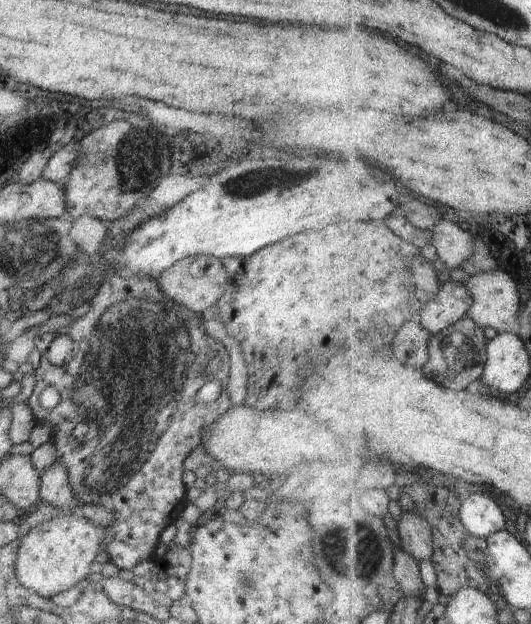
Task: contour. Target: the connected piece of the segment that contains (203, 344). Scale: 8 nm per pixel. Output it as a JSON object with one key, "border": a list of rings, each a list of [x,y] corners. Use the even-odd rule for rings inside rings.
{"border":[[[122,273],[113,275],[113,278],[105,280],[105,284],[98,288],[97,294],[89,301],[89,312],[82,317],[73,320],[73,324],[69,324],[57,330],[59,333],[52,340],[48,350],[43,350],[41,354],[40,366],[36,370],[36,385],[33,394],[26,401],[27,406],[33,410],[34,418],[37,423],[49,424],[51,426],[51,436],[56,448],[56,460],[61,462],[67,470],[68,481],[76,498],[81,500],[82,505],[95,504],[97,506],[105,506],[111,512],[115,512],[112,529],[115,532],[114,540],[108,544],[106,551],[110,554],[110,560],[115,566],[125,570],[132,570],[139,562],[145,559],[154,558],[154,550],[159,542],[161,531],[170,524],[174,524],[179,518],[186,506],[186,485],[181,481],[184,472],[183,462],[190,452],[199,444],[201,444],[201,436],[207,430],[209,424],[213,424],[217,418],[221,418],[230,408],[229,393],[220,394],[219,400],[215,403],[202,404],[197,399],[197,392],[210,379],[205,377],[201,368],[205,364],[207,354],[213,356],[222,356],[223,360],[229,362],[228,355],[224,353],[222,345],[207,332],[207,328],[203,326],[205,319],[202,314],[195,314],[183,306],[179,306],[175,300],[167,298],[163,294],[163,290],[159,290],[156,282],[151,282],[151,277],[142,276],[141,274],[124,276]],[[47,387],[55,388],[61,395],[59,404],[51,409],[45,409],[39,402],[41,392]]]}

